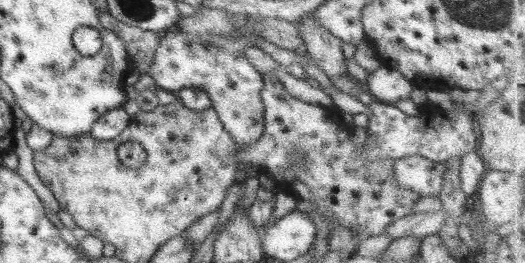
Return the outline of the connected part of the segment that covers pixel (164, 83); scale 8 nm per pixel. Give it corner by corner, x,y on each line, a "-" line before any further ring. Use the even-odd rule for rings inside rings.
171,28
160,36
160,46
157,47
153,65
150,67
147,75
155,81
158,88
179,92
184,88
201,89
209,95
212,108
217,113
225,131
228,131
231,138
235,140
236,146
241,144
253,144
263,136
265,106
261,100
261,91
263,91
264,76
255,70
253,64
243,53
227,53
224,49
216,45
205,47
199,40
188,37
188,33
180,31
178,28

